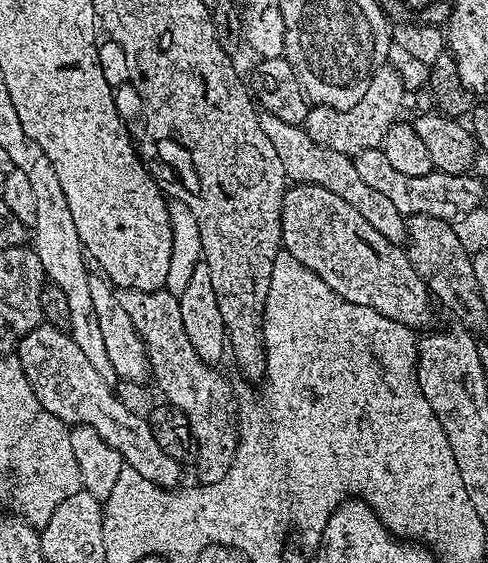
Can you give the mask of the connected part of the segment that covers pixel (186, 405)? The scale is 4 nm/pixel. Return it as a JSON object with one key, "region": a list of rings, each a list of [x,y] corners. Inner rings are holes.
{"region":[[[130,288],[120,289],[117,297],[145,344],[151,380],[157,383],[158,390],[165,395],[162,397],[168,403],[187,414],[187,422],[197,447],[196,479],[202,485],[219,482],[219,478],[231,470],[237,449],[237,420],[234,413],[233,416],[229,413],[233,408],[233,392],[228,382],[216,372],[218,369],[214,365],[203,362],[203,358],[195,354],[187,338],[187,330],[183,330],[183,314],[178,297],[166,290],[144,292]]]}

